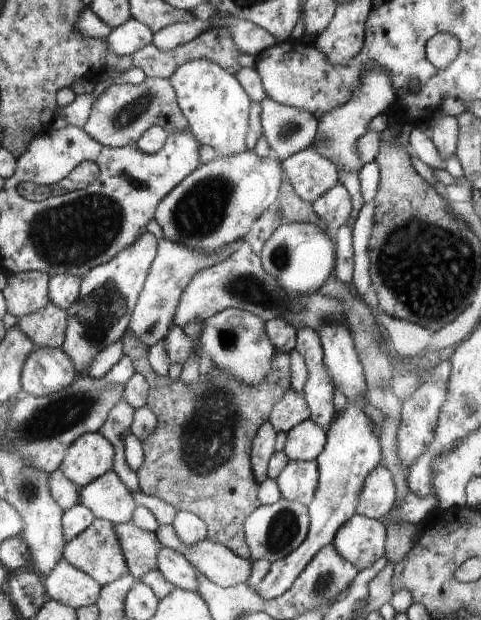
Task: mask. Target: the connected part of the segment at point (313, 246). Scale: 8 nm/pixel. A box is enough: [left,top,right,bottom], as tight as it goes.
[261,222,335,293]

